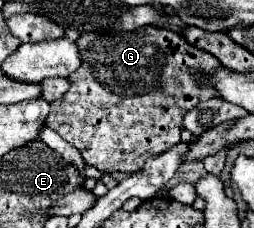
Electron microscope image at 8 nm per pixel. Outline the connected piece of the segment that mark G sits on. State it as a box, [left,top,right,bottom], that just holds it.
[46,27,222,173]

